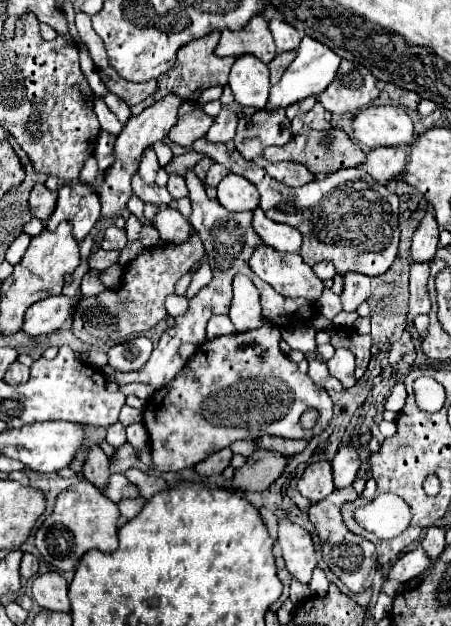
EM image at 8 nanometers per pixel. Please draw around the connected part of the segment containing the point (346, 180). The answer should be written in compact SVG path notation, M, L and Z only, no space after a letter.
M199 139L193 149L227 167L231 173L249 179L257 187L263 213L277 223L295 227L303 235L301 257L307 265L331 261L341 275L355 271L377 277L397 259L399 197L377 183L369 173L363 173L363 169L341 169L329 173L325 179L311 181L311 185L293 189L267 177L263 167L253 161L243 161L237 151L227 151L225 145L207 145L207 141Z

